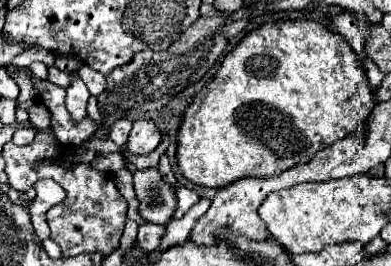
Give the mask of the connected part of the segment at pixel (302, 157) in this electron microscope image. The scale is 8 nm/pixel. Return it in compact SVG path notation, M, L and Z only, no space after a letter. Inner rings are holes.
M310 19L266 23L248 33L238 47L226 55L214 79L186 109L184 123L178 131L178 169L194 185L214 189L244 177L274 177L312 161L318 151L352 135L358 127L364 143L366 128L361 127L372 109L374 93L366 69L342 35Z

